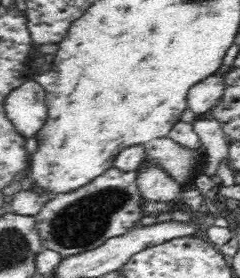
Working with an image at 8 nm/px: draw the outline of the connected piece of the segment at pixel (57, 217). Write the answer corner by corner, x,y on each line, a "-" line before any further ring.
115,167
108,169
99,177
95,177
91,183
83,185
83,187
71,191
71,193
57,194
34,215
41,245
43,249
56,251
64,257
97,249
107,239
125,235
136,227
138,221
145,215
143,209
141,209
144,200
141,190
137,186
137,170
125,172

